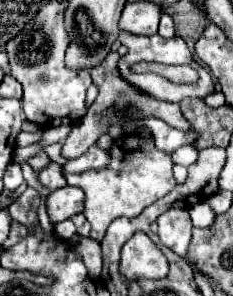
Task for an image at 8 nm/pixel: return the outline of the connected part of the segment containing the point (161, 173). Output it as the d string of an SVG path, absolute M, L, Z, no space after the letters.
M127 135L111 147L111 163L101 171L85 171L81 175L65 175L69 185L85 191L85 217L91 226L90 237L98 242L103 239L109 223L117 217L137 217L141 211L167 195L175 187L171 173L173 161L169 153L157 151L153 143L145 143L135 135Z

